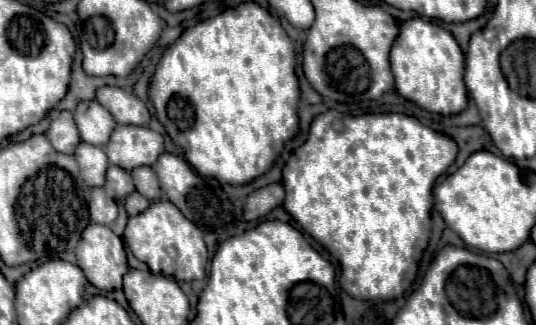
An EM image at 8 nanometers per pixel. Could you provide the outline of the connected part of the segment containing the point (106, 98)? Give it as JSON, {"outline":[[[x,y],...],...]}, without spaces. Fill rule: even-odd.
{"outline":[[[100,87],[96,93],[96,101],[102,103],[118,125],[130,123],[130,125],[148,125],[150,123],[150,111],[132,91],[124,91],[120,87]]]}

